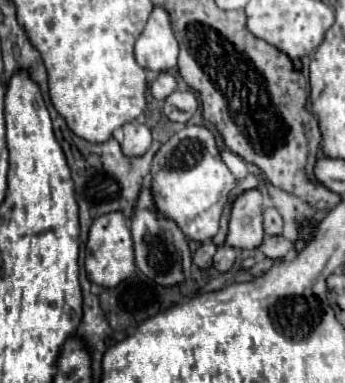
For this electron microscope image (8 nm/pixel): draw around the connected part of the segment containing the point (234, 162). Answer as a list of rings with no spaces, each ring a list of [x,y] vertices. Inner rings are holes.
[[[224,150],[222,154],[222,160],[224,160],[224,164],[232,170],[232,174],[236,176],[236,178],[244,178],[248,172],[244,170],[244,158],[240,158],[238,154],[234,154],[234,152],[230,152],[230,150]]]

